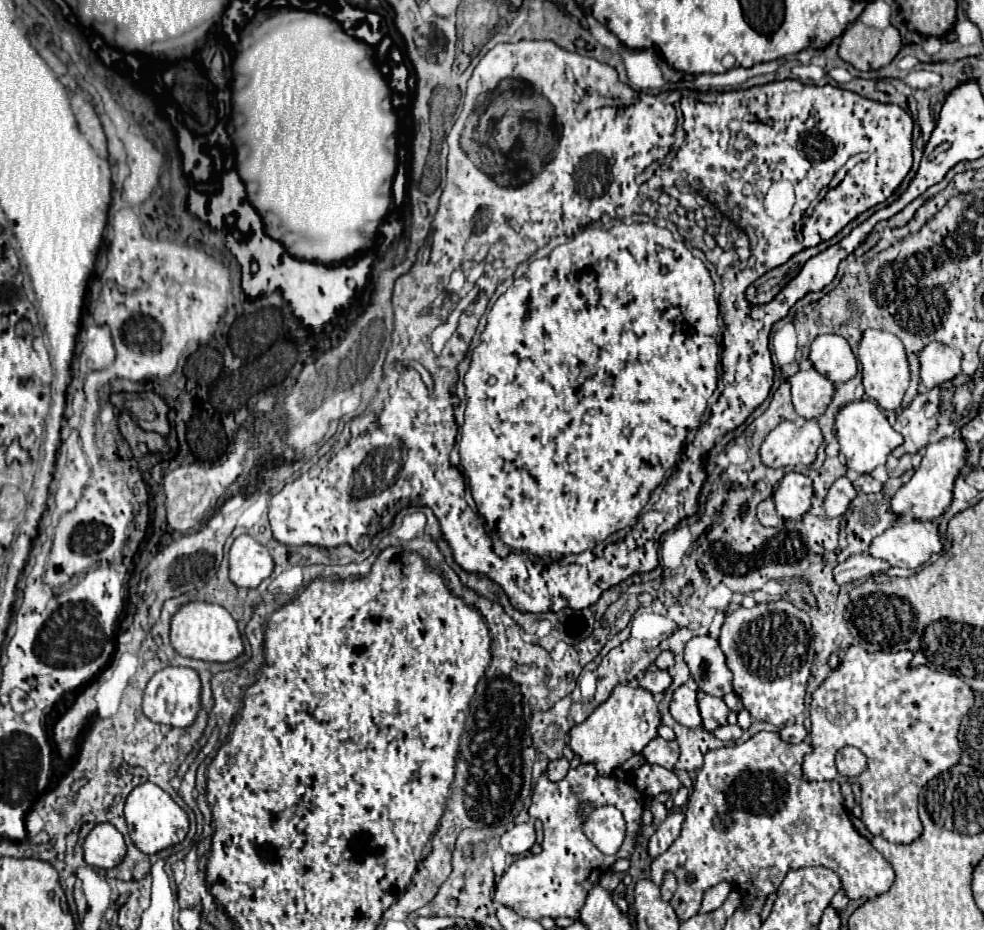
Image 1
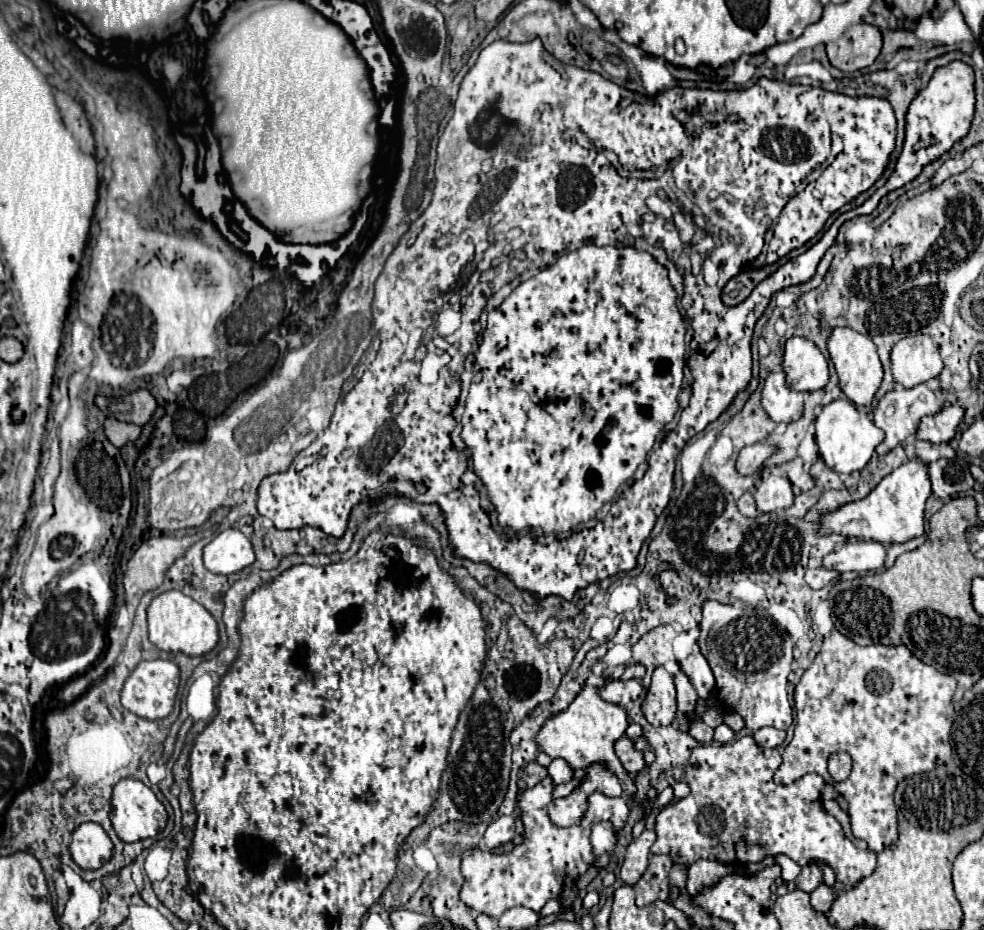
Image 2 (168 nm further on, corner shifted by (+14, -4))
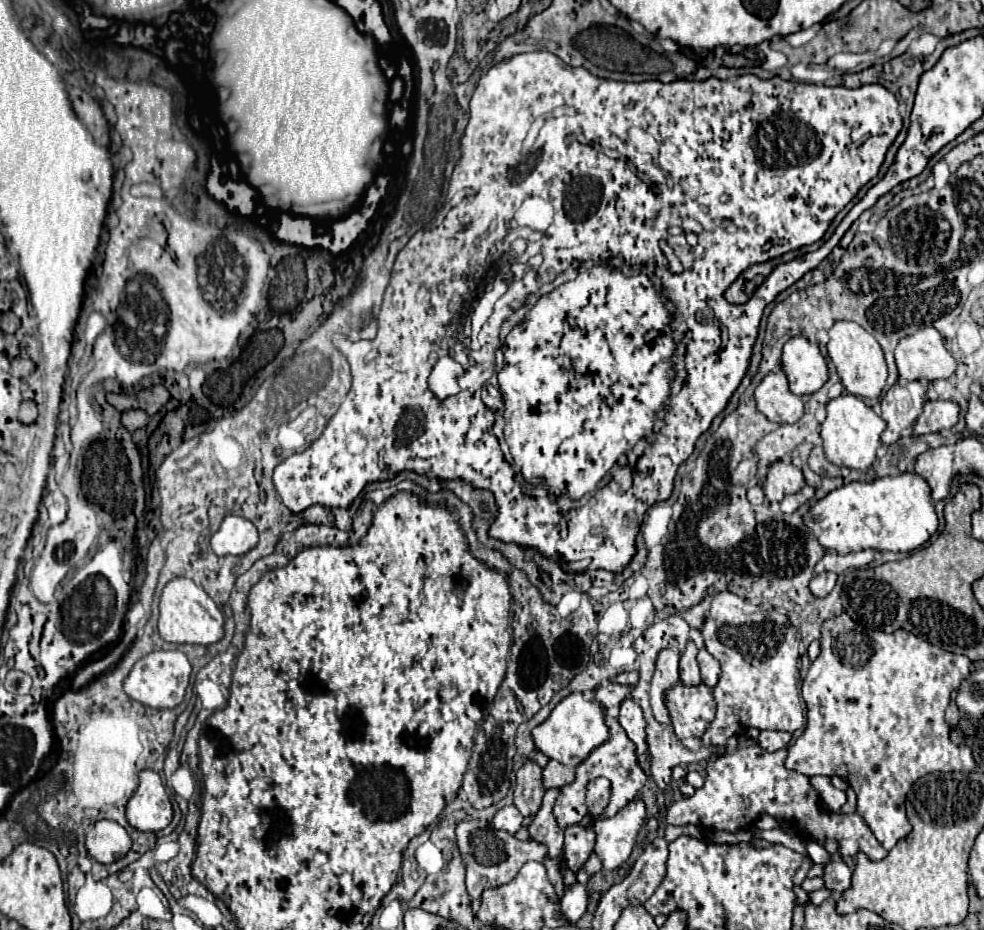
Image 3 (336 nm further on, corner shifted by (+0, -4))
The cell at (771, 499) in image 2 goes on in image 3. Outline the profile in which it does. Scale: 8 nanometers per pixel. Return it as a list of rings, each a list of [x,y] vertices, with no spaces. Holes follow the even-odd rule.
[[[778,461],[770,467],[766,483],[764,483],[764,495],[770,503],[782,501],[786,495],[796,495],[804,487],[804,475],[802,471],[792,465]]]

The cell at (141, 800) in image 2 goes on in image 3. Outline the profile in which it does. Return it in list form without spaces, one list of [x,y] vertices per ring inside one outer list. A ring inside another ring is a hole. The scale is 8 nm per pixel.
[[[140,771],[140,785],[126,805],[126,819],[138,831],[160,831],[174,817],[170,797],[154,771]]]

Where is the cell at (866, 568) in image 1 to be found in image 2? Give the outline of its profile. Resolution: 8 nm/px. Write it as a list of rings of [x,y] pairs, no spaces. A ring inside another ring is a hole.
[[[812,567],[812,569],[806,571],[804,579],[812,589],[822,589],[826,583],[832,583],[836,577],[838,577],[836,571],[830,571],[830,569],[824,569],[824,567]]]

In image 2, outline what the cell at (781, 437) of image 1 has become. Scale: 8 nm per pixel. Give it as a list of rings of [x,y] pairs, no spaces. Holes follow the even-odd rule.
[[[756,443],[756,445],[744,447],[736,459],[736,471],[740,475],[756,473],[756,469],[772,455],[772,451],[774,451],[774,447],[770,447],[766,443]]]

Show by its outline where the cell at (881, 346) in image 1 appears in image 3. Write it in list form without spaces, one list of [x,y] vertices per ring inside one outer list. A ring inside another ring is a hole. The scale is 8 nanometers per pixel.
[[[836,321],[834,327],[828,331],[828,335],[830,335],[828,355],[830,355],[832,363],[836,365],[836,371],[842,379],[842,385],[846,387],[846,391],[856,397],[878,399],[886,385],[888,369],[886,369],[882,347],[878,345],[876,337],[852,321]]]

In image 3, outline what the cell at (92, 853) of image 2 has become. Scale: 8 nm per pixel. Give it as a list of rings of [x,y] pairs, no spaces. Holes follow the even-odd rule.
[[[96,821],[86,833],[86,849],[98,863],[114,863],[130,851],[130,835],[116,821]]]

